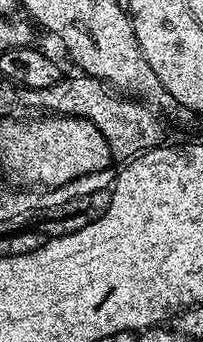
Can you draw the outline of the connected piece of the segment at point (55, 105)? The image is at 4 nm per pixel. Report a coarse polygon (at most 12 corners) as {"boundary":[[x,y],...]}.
{"boundary":[[76,73],[39,88],[45,108],[108,131],[113,160],[161,142],[147,106]]}

